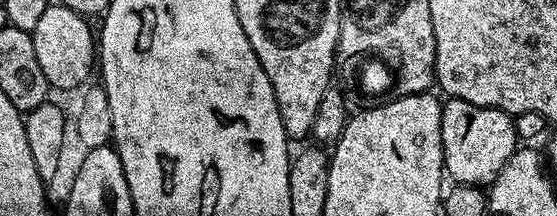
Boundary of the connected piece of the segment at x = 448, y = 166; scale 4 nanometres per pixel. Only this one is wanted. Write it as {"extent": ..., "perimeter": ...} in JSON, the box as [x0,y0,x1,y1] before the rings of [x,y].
{"extent":[441,98,519,187],"perimeter":[[[449,98],[441,107],[441,143],[445,174],[462,186],[488,187],[495,176],[511,160],[519,139],[513,118],[493,106],[476,106],[467,100]]]}

